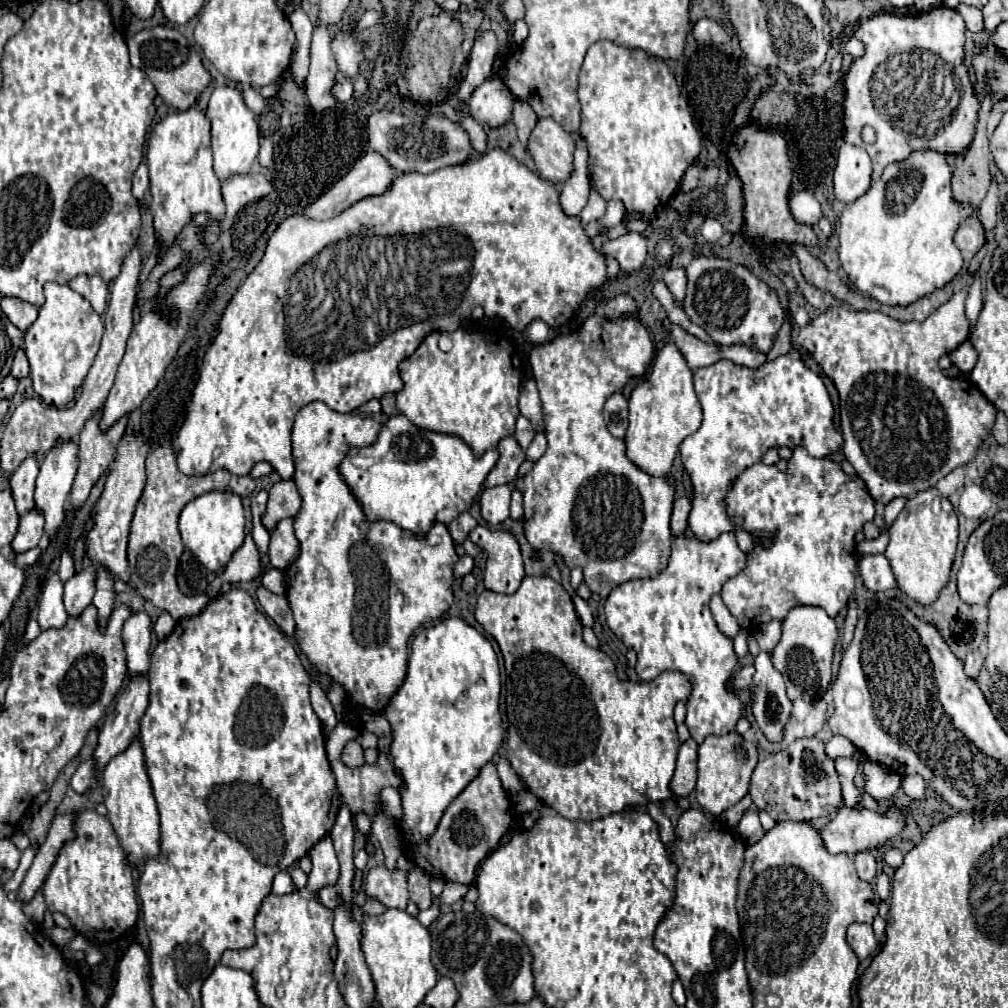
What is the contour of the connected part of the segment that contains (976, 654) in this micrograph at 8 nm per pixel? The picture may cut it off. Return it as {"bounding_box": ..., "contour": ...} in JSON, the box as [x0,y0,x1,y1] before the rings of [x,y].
{"bounding_box":[964,650,984,678],"contour":[[[974,650],[970,652],[970,656],[966,656],[964,660],[964,670],[970,678],[978,678],[978,672],[980,672],[980,666],[982,666],[984,658],[982,658],[982,652],[980,650]]]}

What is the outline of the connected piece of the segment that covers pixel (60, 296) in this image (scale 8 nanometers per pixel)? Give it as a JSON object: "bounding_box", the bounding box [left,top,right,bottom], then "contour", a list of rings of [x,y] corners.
{"bounding_box":[24,282,104,408],"contour":[[[46,282],[44,296],[46,302],[38,312],[36,322],[24,334],[24,350],[30,362],[34,392],[46,404],[62,408],[74,398],[74,390],[82,386],[100,348],[104,326],[102,318],[92,310],[90,302],[78,296],[68,284]]]}

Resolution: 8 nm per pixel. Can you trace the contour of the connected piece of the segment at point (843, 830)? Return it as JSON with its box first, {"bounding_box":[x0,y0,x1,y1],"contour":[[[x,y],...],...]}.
{"bounding_box":[820,804,906,854],"contour":[[[890,804],[884,812],[868,810],[868,808],[848,808],[842,806],[836,814],[836,818],[820,830],[820,836],[824,840],[824,846],[830,854],[858,854],[864,850],[876,850],[886,844],[886,840],[892,840],[906,828],[906,810],[898,804]]]}

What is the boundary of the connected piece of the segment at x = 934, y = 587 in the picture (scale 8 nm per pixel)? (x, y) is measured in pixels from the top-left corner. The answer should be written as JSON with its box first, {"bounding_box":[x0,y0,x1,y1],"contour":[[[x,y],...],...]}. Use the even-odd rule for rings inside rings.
{"bounding_box":[884,488,958,604],"contour":[[[934,488],[918,492],[908,500],[904,510],[890,526],[888,534],[890,540],[884,554],[892,564],[898,586],[920,604],[934,602],[942,586],[948,582],[958,542],[958,518],[948,498],[940,496],[940,492]],[[934,500],[938,500],[936,510],[932,508]]]}

